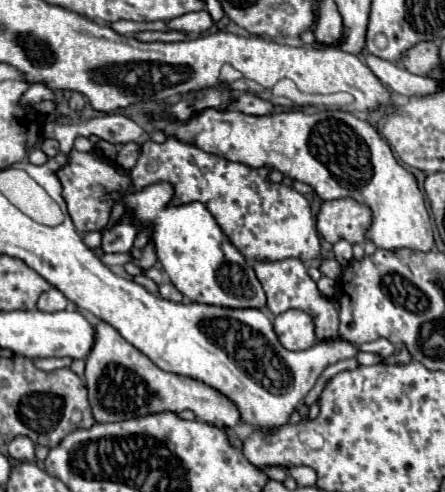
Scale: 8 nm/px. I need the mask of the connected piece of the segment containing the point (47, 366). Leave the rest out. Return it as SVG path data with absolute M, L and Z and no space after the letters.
M42 358L42 360L34 360L34 364L40 368L40 370L46 370L46 372L52 372L52 370L60 370L64 366L70 366L70 358Z

